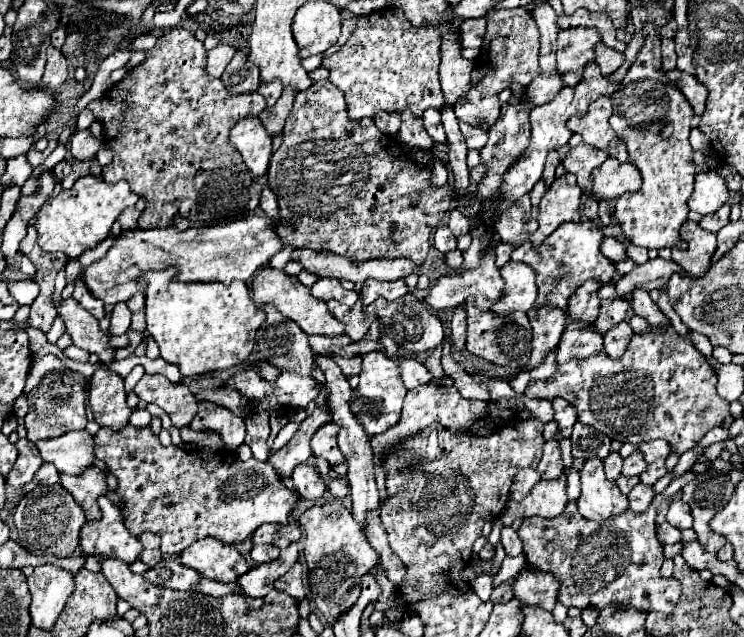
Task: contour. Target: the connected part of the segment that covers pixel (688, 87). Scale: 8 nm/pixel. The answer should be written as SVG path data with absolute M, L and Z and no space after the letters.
M670 70L670 72L666 72L666 76L672 84L676 84L680 88L680 92L686 96L686 100L694 108L694 112L698 116L702 116L704 106L706 106L706 98L708 98L708 88L704 84L700 84L698 80L694 80L694 76L688 76L686 72Z

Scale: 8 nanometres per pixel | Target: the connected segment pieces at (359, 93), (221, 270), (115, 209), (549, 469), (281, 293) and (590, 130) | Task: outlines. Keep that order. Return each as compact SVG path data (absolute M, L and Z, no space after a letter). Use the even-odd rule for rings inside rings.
M384 8L368 16L358 16L354 34L336 54L324 60L324 66L330 68L330 82L344 92L348 102L348 114L352 120L372 116L374 108L382 108L386 112L412 110L414 116L420 118L426 108L444 106L444 96L438 80L440 44L442 42L438 40L438 28L414 28L400 8Z
M248 216L230 224L222 226L206 226L206 228L190 228L186 232L178 232L172 228L154 228L154 230L124 230L112 244L112 248L106 252L104 258L92 262L90 266L80 266L80 262L70 260L66 266L66 284L76 284L76 280L84 282L86 288L94 294L94 298L102 300L104 304L118 304L128 300L130 296L144 292L146 282L140 280L140 276L148 270L166 270L174 266L178 274L174 278L181 282L222 282L230 284L234 280L248 280L252 274L268 264L270 258L284 248L280 236L276 234L276 224L270 220L264 220L262 216Z
M82 176L70 190L62 190L56 198L46 200L46 204L38 210L38 244L46 252L64 252L68 258L78 258L88 248L106 240L122 210L136 204L138 198L140 196L130 190L126 180L108 184L104 180L96 180L94 176Z
M548 440L544 444L544 456L542 456L542 460L540 460L536 470L546 480L556 480L556 478L560 478L564 474L564 464L562 464L558 440Z
M262 268L254 280L252 286L252 296L254 302L258 306L264 304L274 304L278 308L278 312L282 312L286 318L294 320L308 336L318 334L318 336L342 336L344 334L344 324L338 322L326 302L314 300L314 296L310 296L310 288L306 288L304 284L300 284L300 280L296 276L288 276L282 270L272 270L272 268Z
M602 96L590 104L586 116L582 116L582 118L572 116L568 120L568 128L572 132L580 134L586 144L596 146L624 162L624 160L628 160L628 150L626 150L626 144L622 144L622 140L618 140L616 132L608 124L610 114L612 114L610 96Z

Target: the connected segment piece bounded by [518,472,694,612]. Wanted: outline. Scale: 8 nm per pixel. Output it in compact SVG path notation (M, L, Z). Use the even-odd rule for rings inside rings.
M690 472L674 478L674 482L658 494L652 506L642 514L628 510L608 520L594 522L584 520L576 502L570 502L566 512L554 520L542 520L538 516L526 518L518 530L526 560L536 570L554 574L554 578L562 584L560 602L566 606L576 606L580 610L592 606L602 610L610 604L622 604L646 612L672 612L682 594L682 586L676 578L660 576L664 556L662 544L656 538L656 510L664 500L668 500L668 496L680 492L680 488L692 478L694 474ZM548 526L558 530L558 534L552 534L550 538L550 544L554 544L552 550L548 550Z

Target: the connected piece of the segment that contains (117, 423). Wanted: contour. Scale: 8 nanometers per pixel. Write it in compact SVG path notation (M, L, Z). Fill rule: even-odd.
M98 368L90 378L90 404L94 410L94 420L100 426L108 426L118 432L128 424L132 410L126 404L124 380L106 368ZM94 378L94 384L92 384Z

